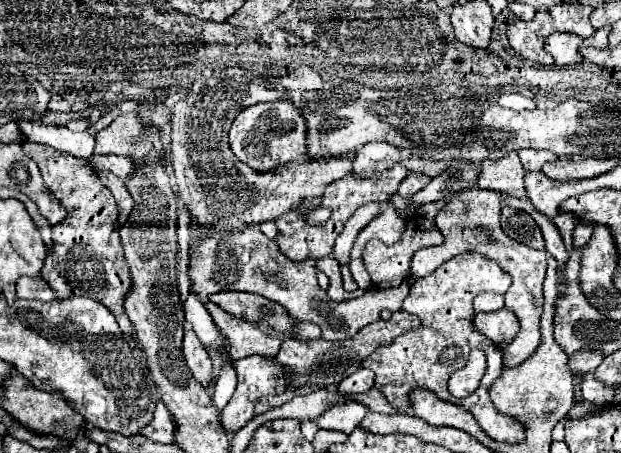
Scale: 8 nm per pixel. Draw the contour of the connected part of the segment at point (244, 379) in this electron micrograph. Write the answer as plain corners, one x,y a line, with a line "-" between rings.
250,356
250,358
242,358
242,360
236,360
234,362
234,370
238,374
238,386
236,386
236,392
230,400
230,404
226,406
226,410
222,410
220,414
220,420
222,420
222,426
226,430
240,430
242,426
246,426
252,418
254,418
254,404
268,396
268,394
280,394
286,390
286,380
284,380
284,372
280,368
280,364
276,360
266,360
262,356

